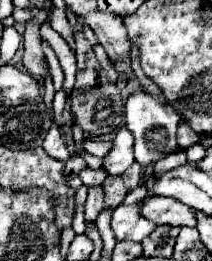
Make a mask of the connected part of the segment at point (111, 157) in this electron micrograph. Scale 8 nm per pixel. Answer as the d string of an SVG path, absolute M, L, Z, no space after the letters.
M121 127L113 135L113 143L115 143L115 147L103 159L103 169L109 175L123 175L125 169L133 163L133 135L131 135L131 131L127 127Z

